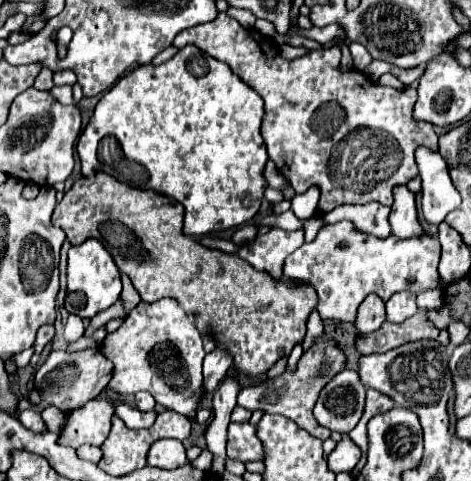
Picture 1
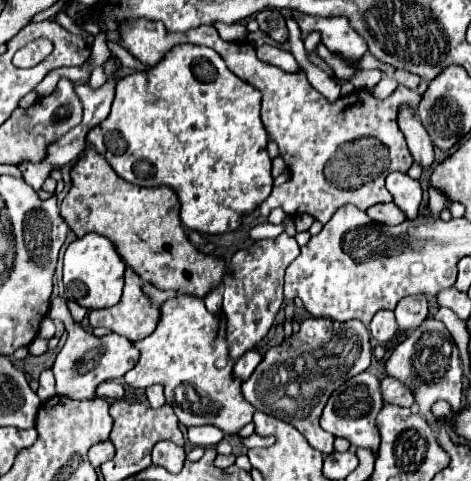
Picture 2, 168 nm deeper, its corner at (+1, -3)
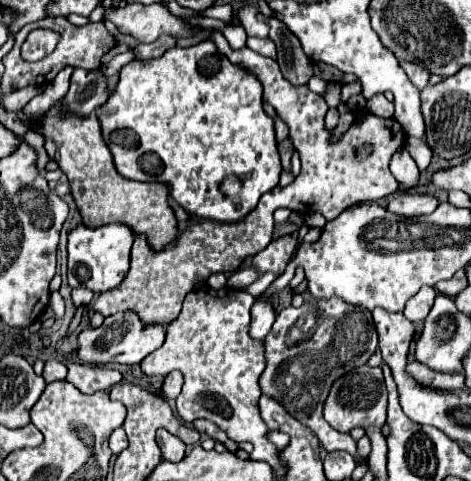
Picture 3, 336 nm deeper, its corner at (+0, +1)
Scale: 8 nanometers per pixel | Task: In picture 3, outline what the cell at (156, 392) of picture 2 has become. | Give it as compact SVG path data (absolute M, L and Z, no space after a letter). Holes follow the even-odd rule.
M171 371L165 377L165 383L163 383L163 395L167 399L175 399L179 395L181 387L183 387L183 375L181 375L181 371Z

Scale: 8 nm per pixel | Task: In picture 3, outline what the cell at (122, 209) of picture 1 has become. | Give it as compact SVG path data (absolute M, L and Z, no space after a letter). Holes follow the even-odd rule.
M63 99L57 101L45 115L37 117L31 129L45 139L45 151L57 161L59 169L67 175L71 195L83 215L87 227L99 227L105 223L127 223L133 233L147 233L147 239L155 251L163 249L177 239L179 229L169 207L169 189L161 183L141 183L121 177L113 167L113 157L101 137L97 115L75 115L63 107Z

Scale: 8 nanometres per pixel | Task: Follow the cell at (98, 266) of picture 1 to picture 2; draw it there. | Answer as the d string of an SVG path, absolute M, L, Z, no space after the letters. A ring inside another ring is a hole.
M88 233L82 239L76 239L68 245L64 253L64 287L66 299L76 301L84 309L106 309L120 301L122 285L124 285L124 261L116 253L114 245L98 235Z

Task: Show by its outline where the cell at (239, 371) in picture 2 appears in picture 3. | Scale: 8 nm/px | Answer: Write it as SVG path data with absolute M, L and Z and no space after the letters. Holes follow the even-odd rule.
M257 299L251 309L251 337L265 339L275 321L275 309L271 299Z

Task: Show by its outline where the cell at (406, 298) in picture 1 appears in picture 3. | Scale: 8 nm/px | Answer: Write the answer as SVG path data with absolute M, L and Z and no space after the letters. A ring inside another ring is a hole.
M421 287L421 291L407 301L407 307L403 311L405 317L413 323L423 321L431 311L431 303L435 301L435 295L437 295L435 287Z

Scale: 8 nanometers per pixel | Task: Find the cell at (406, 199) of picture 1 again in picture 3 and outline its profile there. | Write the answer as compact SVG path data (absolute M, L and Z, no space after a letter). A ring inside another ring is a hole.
M401 147L401 151L397 151L391 157L391 173L407 189L417 185L419 169L417 169L417 163L411 159L411 155L409 155L409 151L405 147Z

